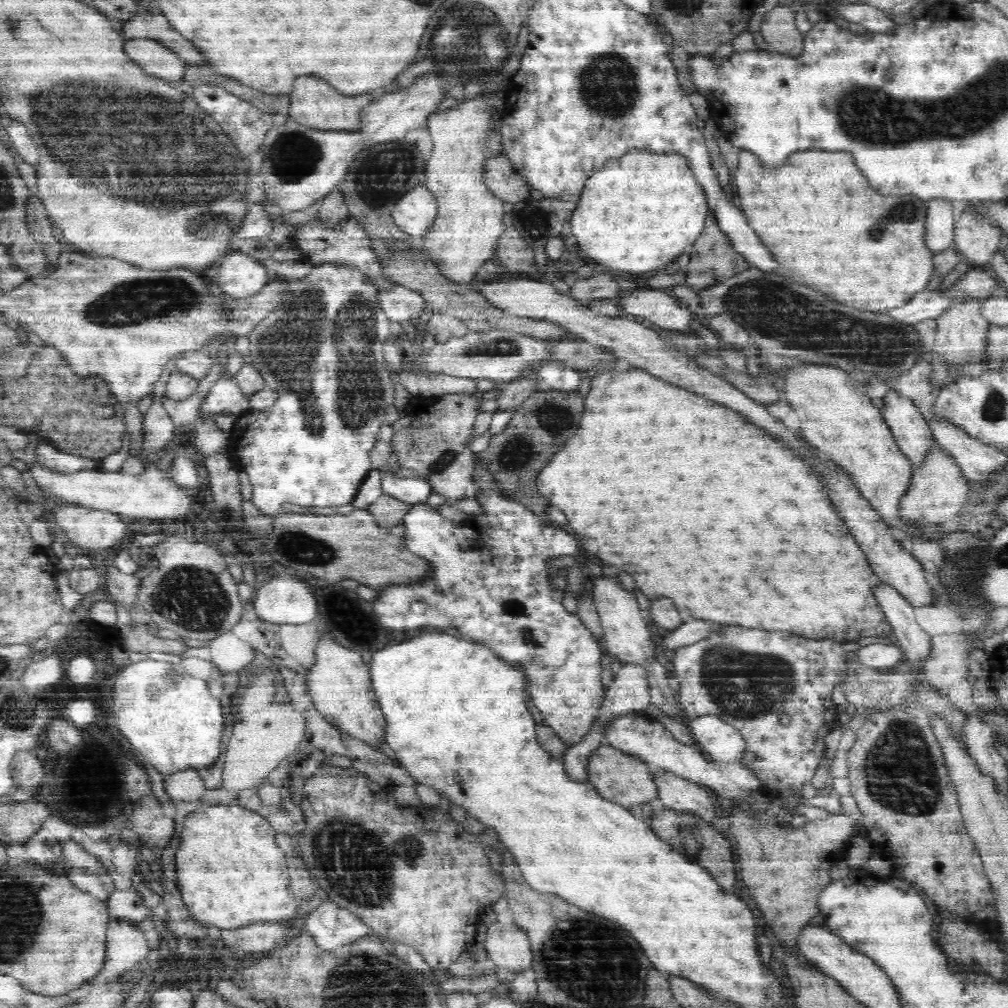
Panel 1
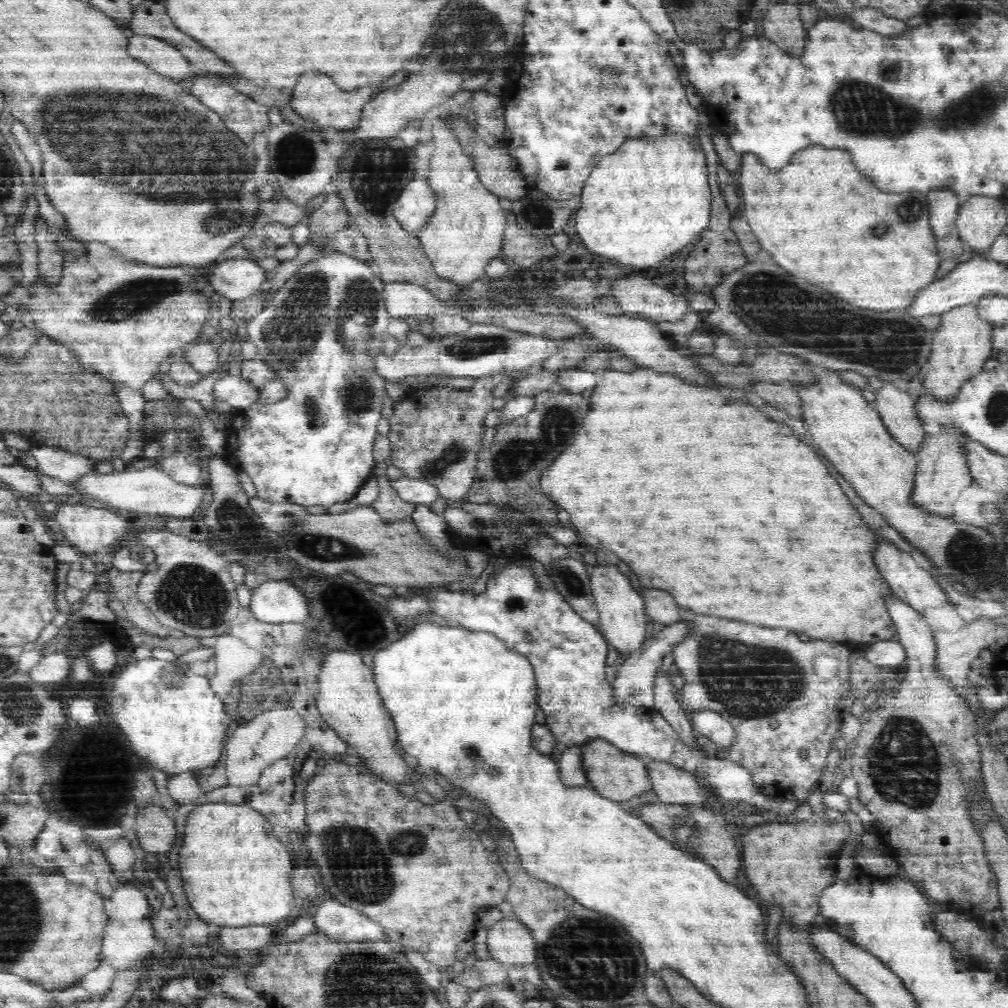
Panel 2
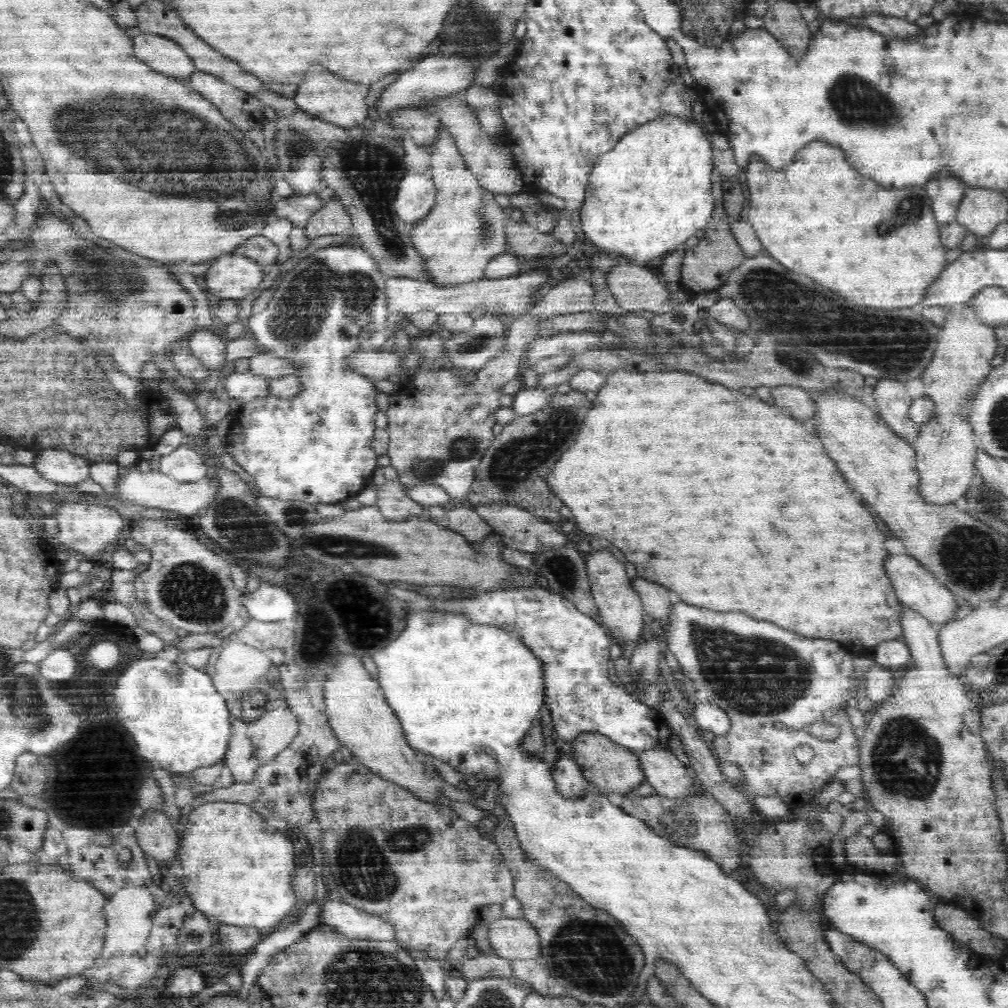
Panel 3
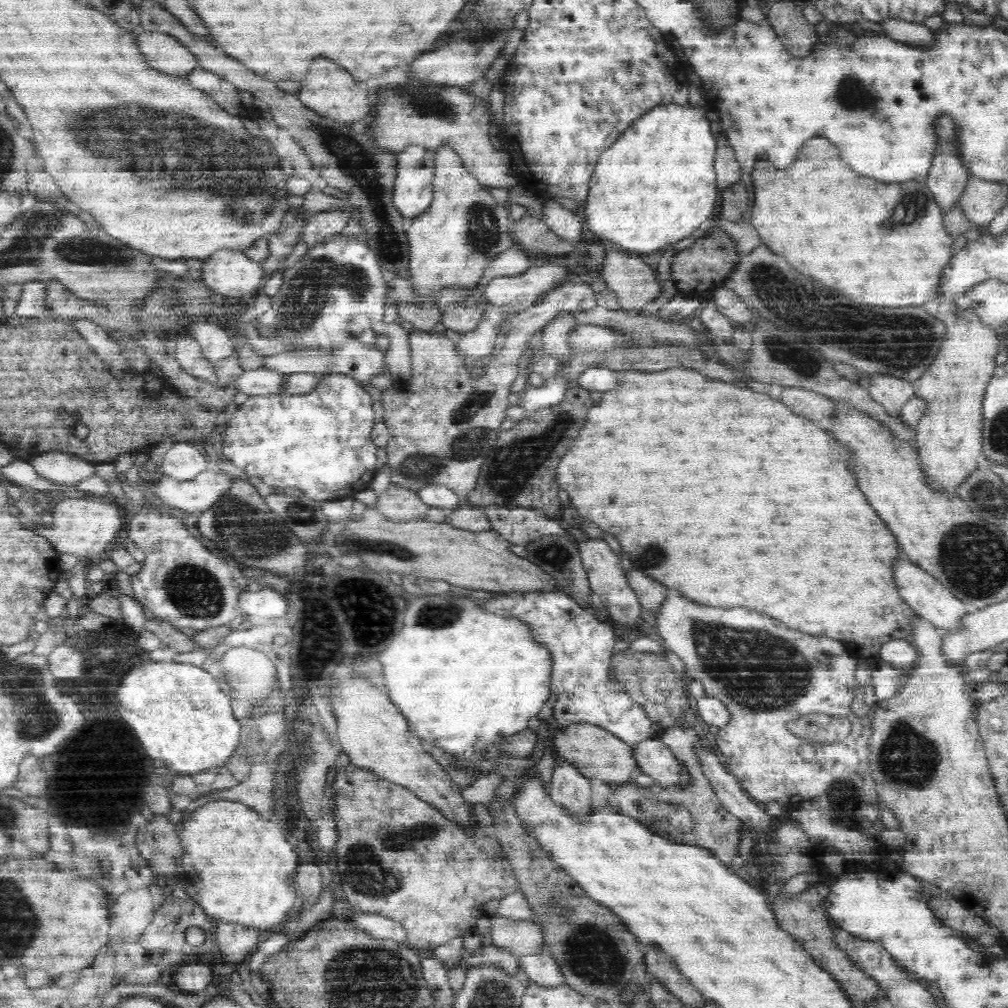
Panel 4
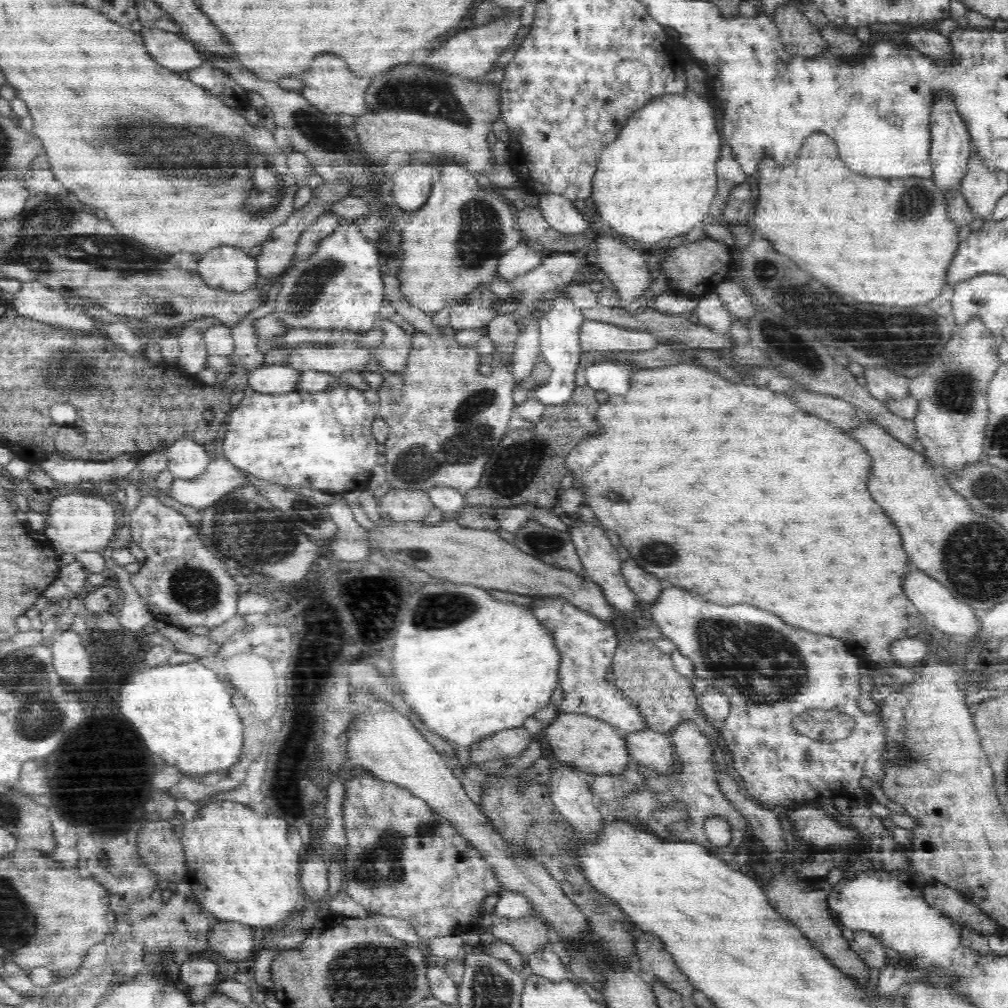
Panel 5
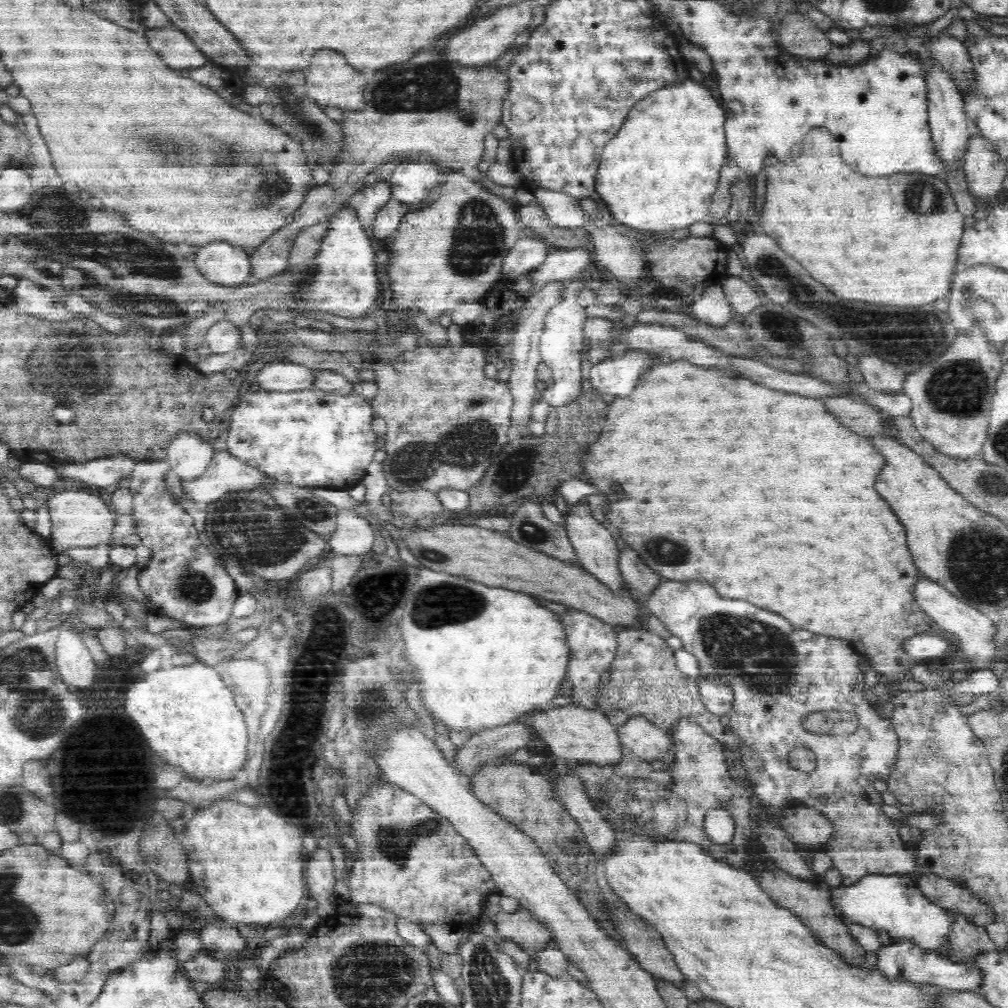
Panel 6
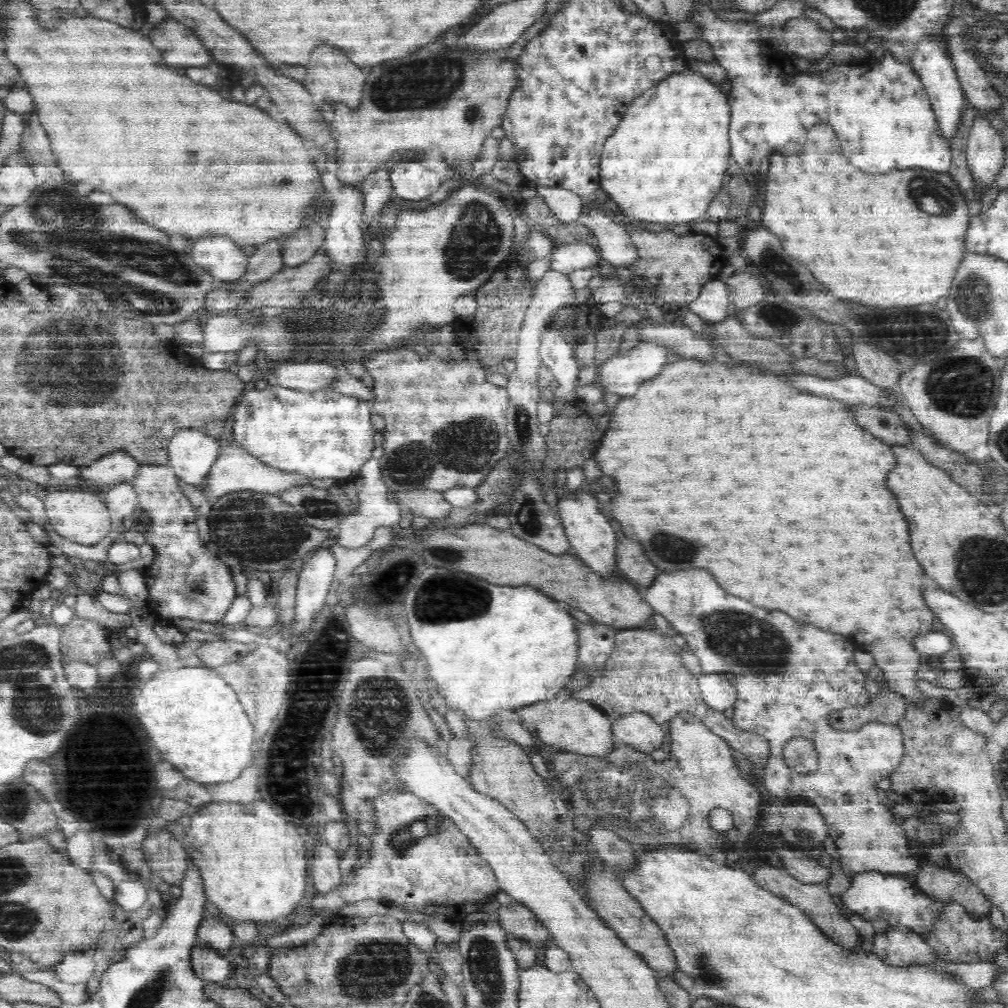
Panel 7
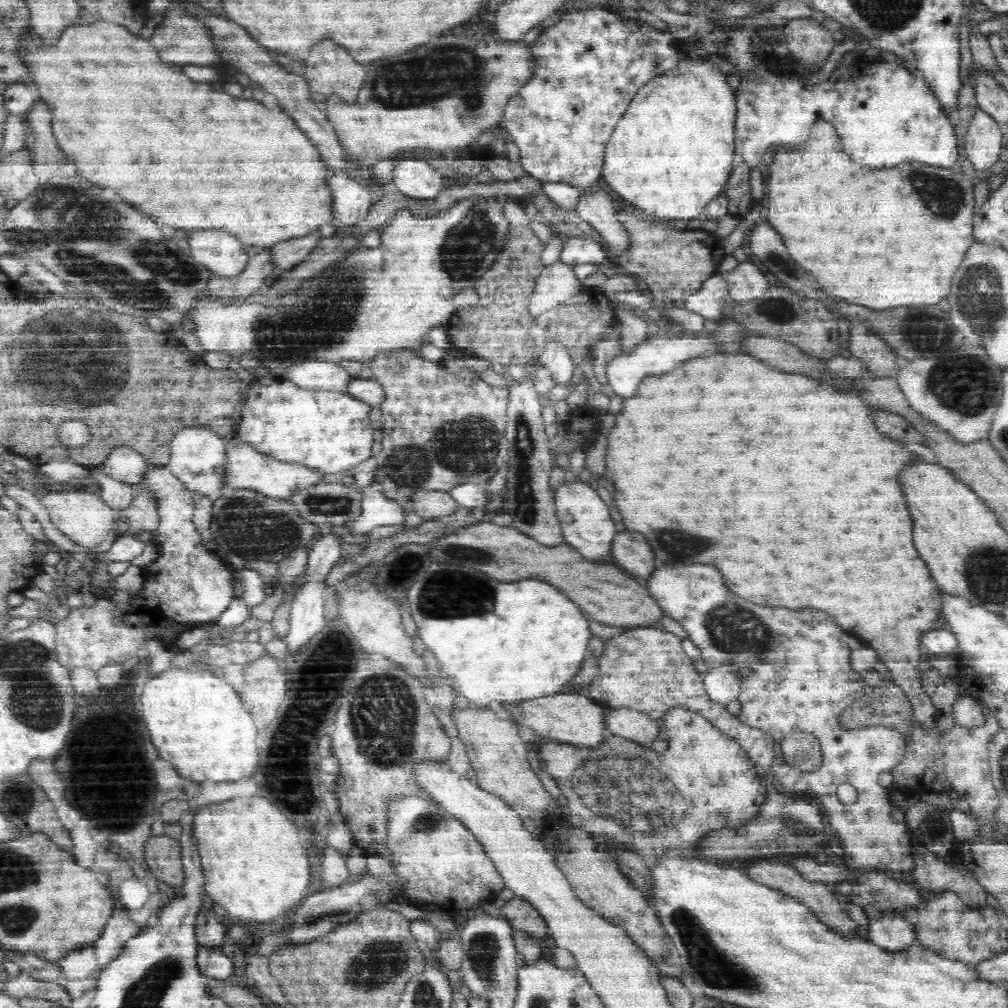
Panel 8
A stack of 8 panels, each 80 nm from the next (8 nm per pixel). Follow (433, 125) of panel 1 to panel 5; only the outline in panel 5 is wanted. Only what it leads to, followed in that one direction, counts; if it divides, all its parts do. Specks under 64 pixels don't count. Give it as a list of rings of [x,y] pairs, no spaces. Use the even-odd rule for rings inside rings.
[[[437,160],[441,176],[434,182],[428,200],[422,208],[410,214],[408,225],[400,228],[402,233],[401,259],[402,270],[400,291],[414,308],[424,312],[436,313],[444,306],[454,306],[464,300],[476,288],[488,288],[496,276],[496,264],[502,254],[512,250],[522,242],[522,234],[516,230],[516,211],[501,194],[484,189],[474,178],[474,174],[454,161]]]

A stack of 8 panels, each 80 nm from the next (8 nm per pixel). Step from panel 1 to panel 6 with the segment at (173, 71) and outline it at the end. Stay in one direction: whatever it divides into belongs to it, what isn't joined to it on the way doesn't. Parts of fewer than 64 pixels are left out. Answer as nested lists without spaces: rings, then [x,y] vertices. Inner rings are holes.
[[[173,24],[154,29],[146,29],[145,37],[150,46],[160,54],[160,58],[172,70],[194,69],[209,62],[207,56],[194,44],[184,31]]]

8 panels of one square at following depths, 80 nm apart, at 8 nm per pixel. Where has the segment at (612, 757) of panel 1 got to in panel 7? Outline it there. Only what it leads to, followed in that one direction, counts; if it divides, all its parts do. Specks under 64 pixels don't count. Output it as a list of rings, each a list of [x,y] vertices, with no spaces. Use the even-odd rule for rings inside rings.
[[[552,700],[531,703],[514,711],[522,716],[521,723],[533,736],[557,750],[574,751],[586,755],[606,755],[616,742],[611,729],[612,719],[600,708],[585,700]]]

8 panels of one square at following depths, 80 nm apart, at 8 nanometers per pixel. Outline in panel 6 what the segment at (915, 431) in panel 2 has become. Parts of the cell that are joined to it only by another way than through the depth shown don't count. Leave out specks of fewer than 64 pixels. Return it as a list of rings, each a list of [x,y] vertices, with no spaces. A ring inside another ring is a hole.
[[[872,352],[861,354],[857,367],[862,373],[865,383],[874,390],[888,394],[902,393],[906,373],[894,366],[888,359],[881,358]]]

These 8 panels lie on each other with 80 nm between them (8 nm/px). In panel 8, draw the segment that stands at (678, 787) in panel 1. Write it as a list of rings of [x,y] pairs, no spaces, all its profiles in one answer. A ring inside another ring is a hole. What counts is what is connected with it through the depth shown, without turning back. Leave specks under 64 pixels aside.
[[[628,707],[604,708],[603,716],[607,732],[641,742],[642,746],[651,745],[663,734],[660,722]]]

